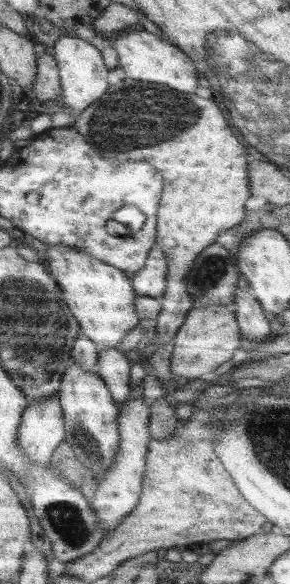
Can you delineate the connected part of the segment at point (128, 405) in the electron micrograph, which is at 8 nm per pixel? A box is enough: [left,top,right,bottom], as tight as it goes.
[89,392,151,532]

